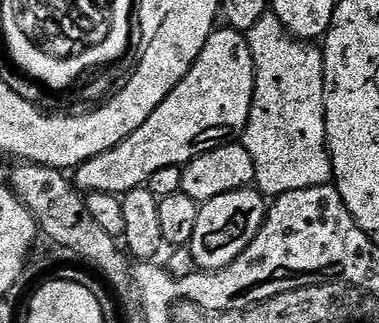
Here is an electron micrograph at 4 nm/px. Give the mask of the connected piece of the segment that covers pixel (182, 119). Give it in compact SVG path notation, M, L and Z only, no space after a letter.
M214 28L199 59L191 67L185 80L179 83L179 87L175 87L175 91L171 91L171 95L167 95L167 99L163 99L163 103L159 103L159 107L155 107L155 111L151 111L151 119L147 119L147 123L143 123L143 127L139 127L135 135L111 147L111 151L103 151L103 155L95 155L95 159L87 159L87 163L77 166L76 184L81 187L93 185L89 187L98 193L123 195L132 189L148 186L151 175L155 175L155 171L163 167L176 165L183 167L191 159L215 147L236 142L244 134L249 122L249 112L253 106L254 76L253 56L249 50L246 34L240 29Z

